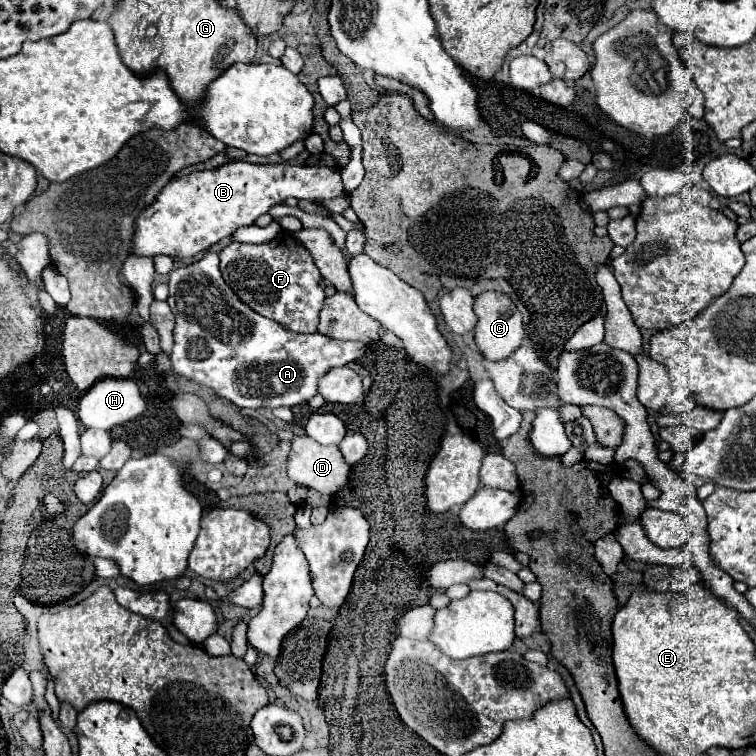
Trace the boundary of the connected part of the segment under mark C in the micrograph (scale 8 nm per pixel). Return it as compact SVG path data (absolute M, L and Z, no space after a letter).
M482 292L480 296L476 296L474 312L478 316L478 322L476 322L476 328L474 328L474 340L476 340L480 352L486 358L504 360L516 348L520 348L520 344L522 344L522 340L526 336L522 314L506 294L502 294L502 292Z

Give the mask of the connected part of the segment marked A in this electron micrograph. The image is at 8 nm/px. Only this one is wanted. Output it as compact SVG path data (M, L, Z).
M208 250L204 258L194 264L180 266L170 272L170 296L168 304L176 314L176 334L174 350L170 354L172 372L180 374L192 382L212 388L218 396L234 402L238 408L292 408L296 404L308 402L318 394L318 380L336 366L346 366L348 362L364 354L362 342L342 342L326 334L296 334L284 324L264 318L246 306L234 290L224 282L218 268L218 252Z

